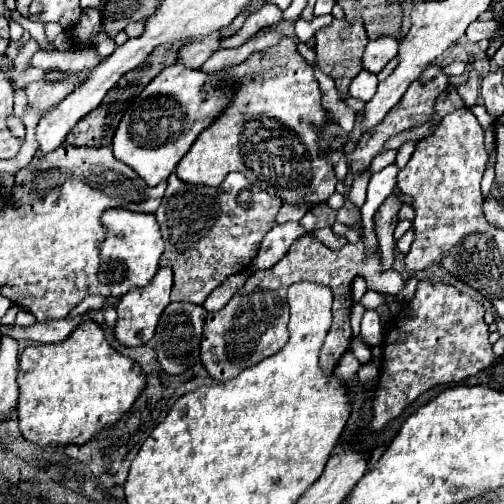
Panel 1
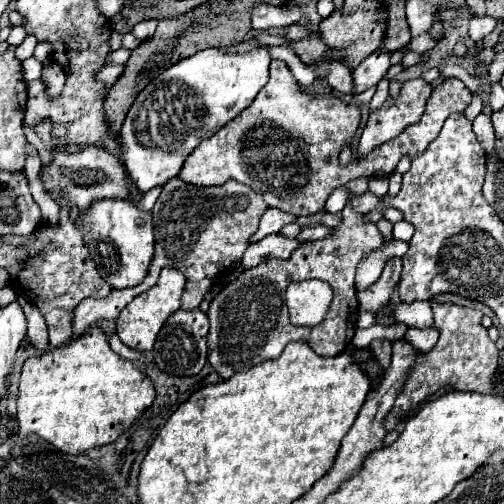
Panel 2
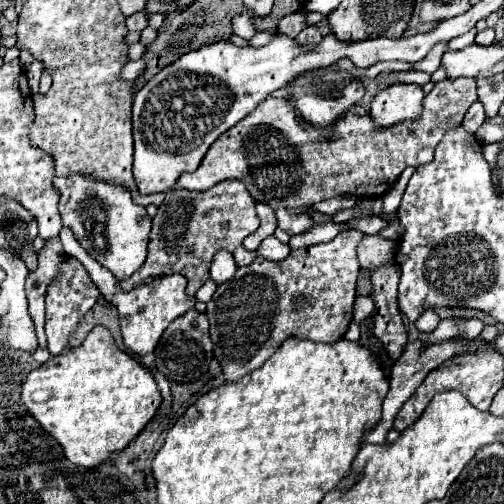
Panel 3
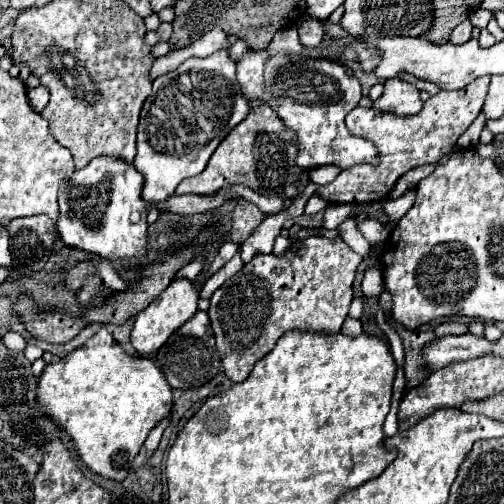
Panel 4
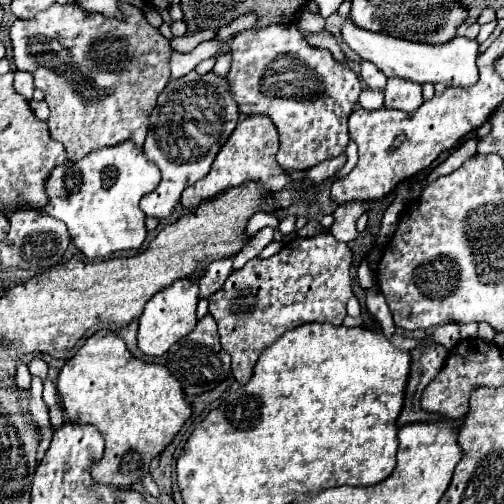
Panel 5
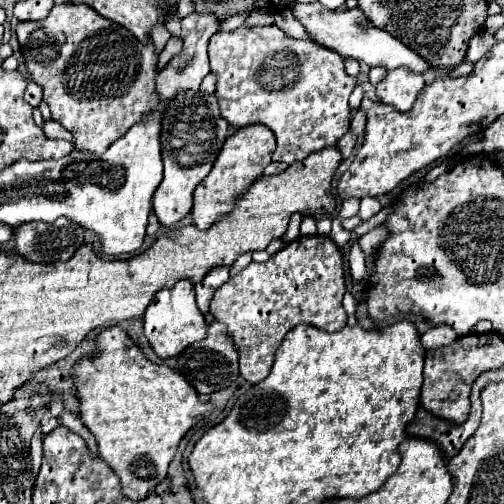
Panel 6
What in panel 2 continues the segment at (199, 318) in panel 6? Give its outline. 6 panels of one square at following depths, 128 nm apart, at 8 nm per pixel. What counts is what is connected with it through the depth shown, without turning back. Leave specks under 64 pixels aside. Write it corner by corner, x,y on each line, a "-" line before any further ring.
164,268
160,272
158,282
150,290
146,290
140,296
136,296
130,304
126,304
120,312
120,316
116,318
116,332
118,332
120,340
128,348
138,350
138,352
152,350
154,340
156,340
160,328
164,326
164,322
168,320
168,316
174,314
176,310
180,310
180,296
182,296
184,284
186,284
186,278
184,278
184,274
180,270

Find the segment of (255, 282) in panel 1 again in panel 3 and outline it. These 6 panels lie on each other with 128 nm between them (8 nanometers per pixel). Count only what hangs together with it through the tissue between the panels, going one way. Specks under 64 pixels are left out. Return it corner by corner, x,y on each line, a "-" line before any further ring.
346,230
326,244
314,244
314,246
292,250
288,258
282,262
272,262
262,256
256,256
252,264
238,268
232,280
218,284
218,290
208,302
206,316
210,320
214,356
220,362
224,370
224,378
228,382
236,382
242,376
246,376
246,372
260,368
272,356
272,352
276,352
278,344
284,338
296,336
296,338
306,338
322,344
332,344
344,338
348,324
352,322
356,278
360,270
356,244
362,240
362,236
364,234
358,230

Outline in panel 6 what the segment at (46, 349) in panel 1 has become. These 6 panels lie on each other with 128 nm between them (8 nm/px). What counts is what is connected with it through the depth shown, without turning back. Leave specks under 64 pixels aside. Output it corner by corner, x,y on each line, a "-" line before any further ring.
122,328
102,330
98,344
98,358
76,364
80,418
96,436
100,458
120,478
124,494
130,500
144,500
166,480
180,440
212,410
212,404
202,402
182,374
164,364
152,364

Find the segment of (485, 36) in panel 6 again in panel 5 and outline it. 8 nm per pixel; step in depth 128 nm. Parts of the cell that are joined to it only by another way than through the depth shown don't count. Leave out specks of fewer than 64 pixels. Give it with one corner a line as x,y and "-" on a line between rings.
346,18
342,24
342,40
362,58
372,64
386,76
402,76
406,80
424,84
424,82
444,82
446,86
472,86
478,80
478,66
476,56
479,54
479,43
476,39
469,40
464,36
454,38
450,44
432,46
420,42
408,42
400,38
392,38
388,34
370,32
358,28
352,18

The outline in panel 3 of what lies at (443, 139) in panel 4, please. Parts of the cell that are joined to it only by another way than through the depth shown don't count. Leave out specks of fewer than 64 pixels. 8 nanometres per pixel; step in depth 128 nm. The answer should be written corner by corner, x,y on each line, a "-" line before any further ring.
460,78
460,80
444,80
438,82
430,94
424,96
424,110
418,118
414,120
404,120
398,122
392,128
378,128
372,120
370,114
362,106
352,106
334,126
334,134
330,140
320,140
318,132
314,128
308,128
296,112
292,112
292,106
284,98
266,98
256,106
252,114
248,114
232,132
224,132
216,144
208,150
208,156
204,158
204,164
196,172
190,172
188,176
180,176
176,182
178,188
184,190
208,190
214,184
234,178
246,182
248,192
256,202
268,204
270,208
306,208
314,202
326,200
326,198
336,198
336,196
354,196
354,198
380,198
386,194
392,184
400,178
402,170
406,166
418,168
422,164
428,164
434,160
434,150
436,144
442,140
442,136
450,130
462,124
464,114
468,108
478,100
476,92
476,80
474,78

